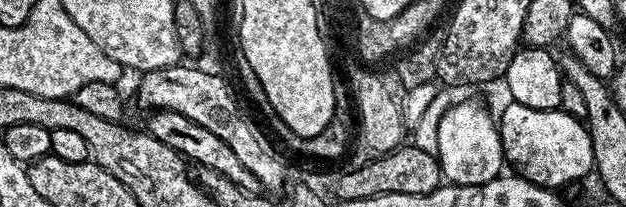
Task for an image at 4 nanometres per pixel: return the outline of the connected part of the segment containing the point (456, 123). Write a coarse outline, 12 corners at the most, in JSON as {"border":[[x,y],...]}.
{"border":[[462,99],[443,114],[435,153],[450,184],[502,175],[494,113]]}

